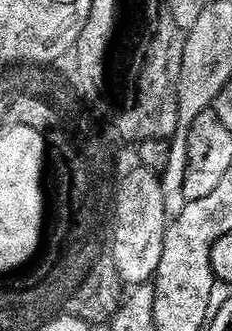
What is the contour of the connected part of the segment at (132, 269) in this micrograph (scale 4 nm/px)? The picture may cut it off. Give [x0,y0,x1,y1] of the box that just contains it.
[118,165,167,279]

